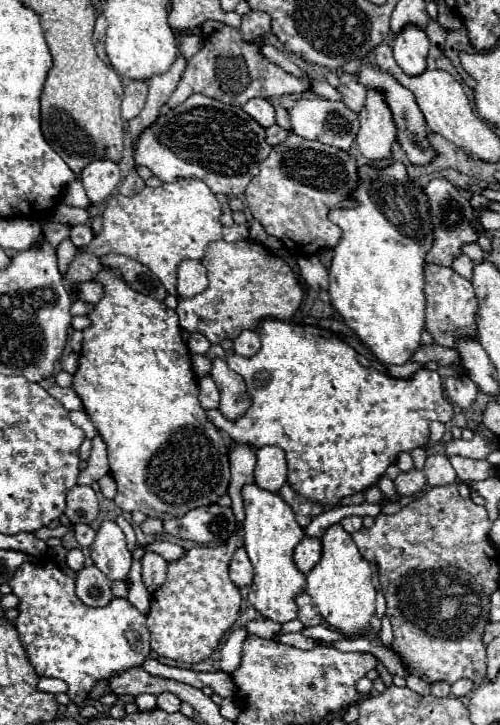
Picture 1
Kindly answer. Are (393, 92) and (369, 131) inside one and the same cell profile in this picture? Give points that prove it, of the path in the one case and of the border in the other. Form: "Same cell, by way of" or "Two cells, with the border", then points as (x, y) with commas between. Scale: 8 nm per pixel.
Two cells, with the border (368, 90), (376, 89), (383, 93), (385, 103), (391, 110), (391, 115), (395, 122), (397, 143)

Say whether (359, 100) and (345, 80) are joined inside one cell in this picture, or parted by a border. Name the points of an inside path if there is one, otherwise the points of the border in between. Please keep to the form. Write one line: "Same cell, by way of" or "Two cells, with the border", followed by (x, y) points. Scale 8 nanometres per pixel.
Same cell, by way of (355, 88)

